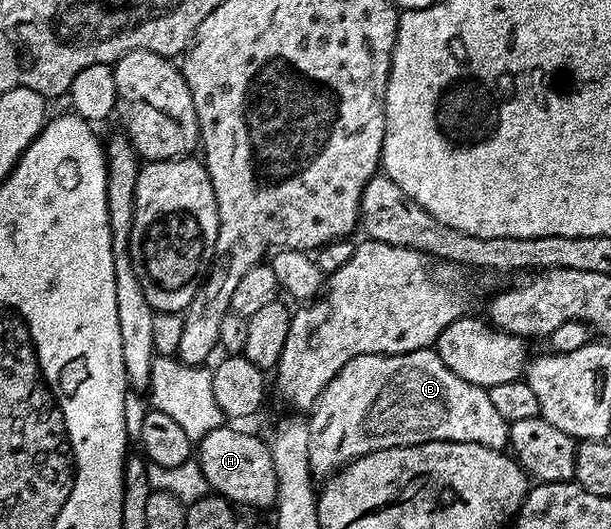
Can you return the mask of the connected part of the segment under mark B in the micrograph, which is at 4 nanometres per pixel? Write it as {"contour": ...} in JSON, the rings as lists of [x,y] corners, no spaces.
{"contour":[[[434,349],[410,351],[404,355],[362,355],[349,361],[339,370],[337,377],[333,377],[333,381],[329,381],[329,385],[321,393],[321,397],[315,401],[314,408],[309,415],[309,426],[311,429],[311,469],[316,476],[323,475],[322,477],[334,475],[336,471],[346,467],[352,459],[360,459],[370,451],[380,451],[390,447],[408,447],[409,445],[444,439],[445,441],[461,441],[462,443],[480,443],[494,451],[503,451],[509,443],[509,425],[505,421],[505,417],[501,417],[501,413],[497,413],[497,408],[489,402],[487,388],[478,387],[457,377],[457,373],[453,373],[453,369],[449,369],[445,365],[445,361],[441,361],[439,352]]]}

